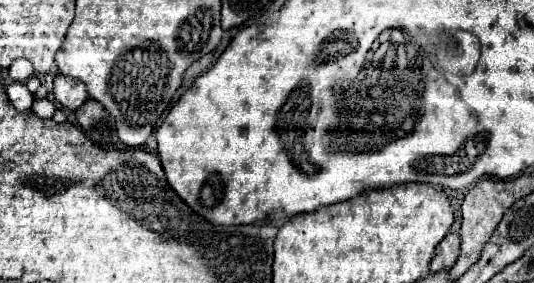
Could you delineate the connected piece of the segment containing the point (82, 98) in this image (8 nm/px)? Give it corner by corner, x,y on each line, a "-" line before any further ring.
60,74
54,80
54,98
64,110
74,112
78,110
78,106
82,106
88,100
88,92
80,80

